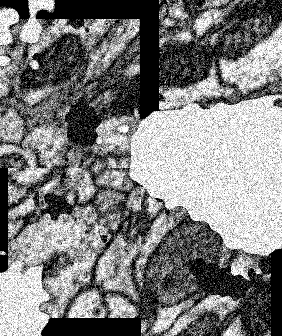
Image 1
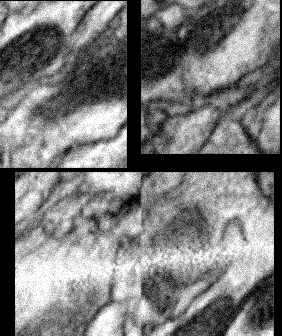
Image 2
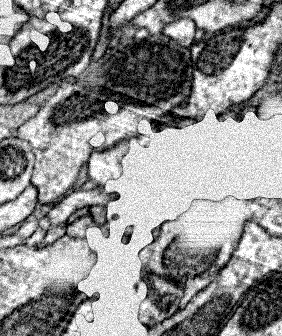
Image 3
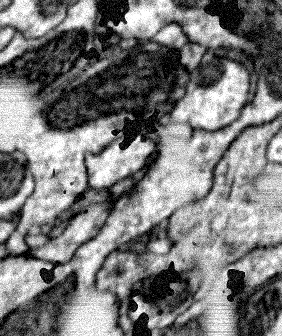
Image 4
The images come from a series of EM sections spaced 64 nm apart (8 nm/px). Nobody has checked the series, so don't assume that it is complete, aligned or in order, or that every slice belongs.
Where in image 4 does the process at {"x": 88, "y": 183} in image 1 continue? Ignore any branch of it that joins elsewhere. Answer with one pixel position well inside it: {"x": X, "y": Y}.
{"x": 89, "y": 222}

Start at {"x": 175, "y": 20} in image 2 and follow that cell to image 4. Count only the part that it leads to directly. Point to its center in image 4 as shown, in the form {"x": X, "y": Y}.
{"x": 173, "y": 35}

